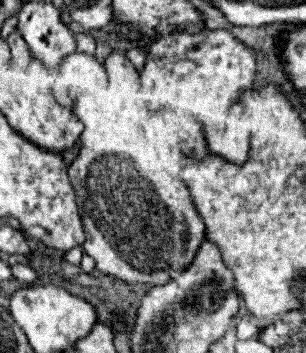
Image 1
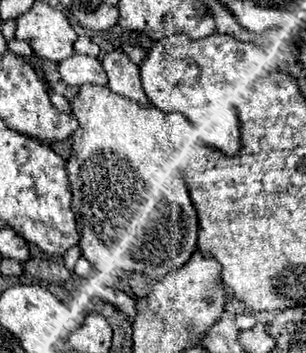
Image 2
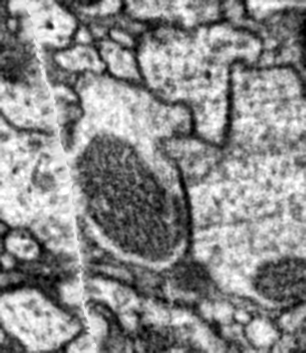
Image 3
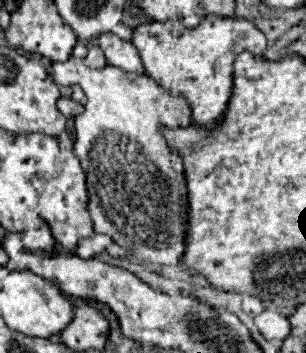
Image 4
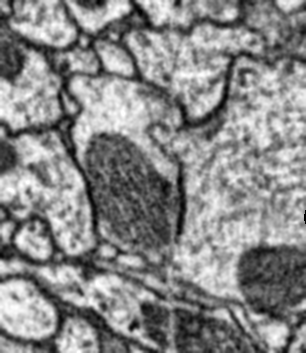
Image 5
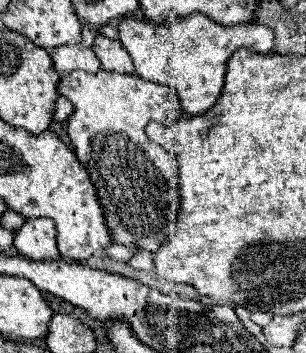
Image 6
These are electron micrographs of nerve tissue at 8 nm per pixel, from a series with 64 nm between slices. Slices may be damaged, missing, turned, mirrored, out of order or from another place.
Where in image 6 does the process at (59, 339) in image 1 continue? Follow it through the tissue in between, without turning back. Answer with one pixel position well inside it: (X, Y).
(16, 308)

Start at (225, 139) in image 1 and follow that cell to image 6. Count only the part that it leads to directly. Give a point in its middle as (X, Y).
(191, 57)

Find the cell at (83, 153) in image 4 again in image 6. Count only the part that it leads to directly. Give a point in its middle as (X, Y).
(136, 181)

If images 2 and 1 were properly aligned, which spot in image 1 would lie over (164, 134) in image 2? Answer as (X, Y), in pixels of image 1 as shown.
(172, 131)

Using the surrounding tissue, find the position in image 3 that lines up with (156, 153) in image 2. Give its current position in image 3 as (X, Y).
(156, 143)

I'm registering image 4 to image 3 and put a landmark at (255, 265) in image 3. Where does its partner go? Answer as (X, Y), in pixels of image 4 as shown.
(260, 263)

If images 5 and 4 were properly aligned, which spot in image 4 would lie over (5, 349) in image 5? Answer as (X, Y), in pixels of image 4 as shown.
(8, 341)

